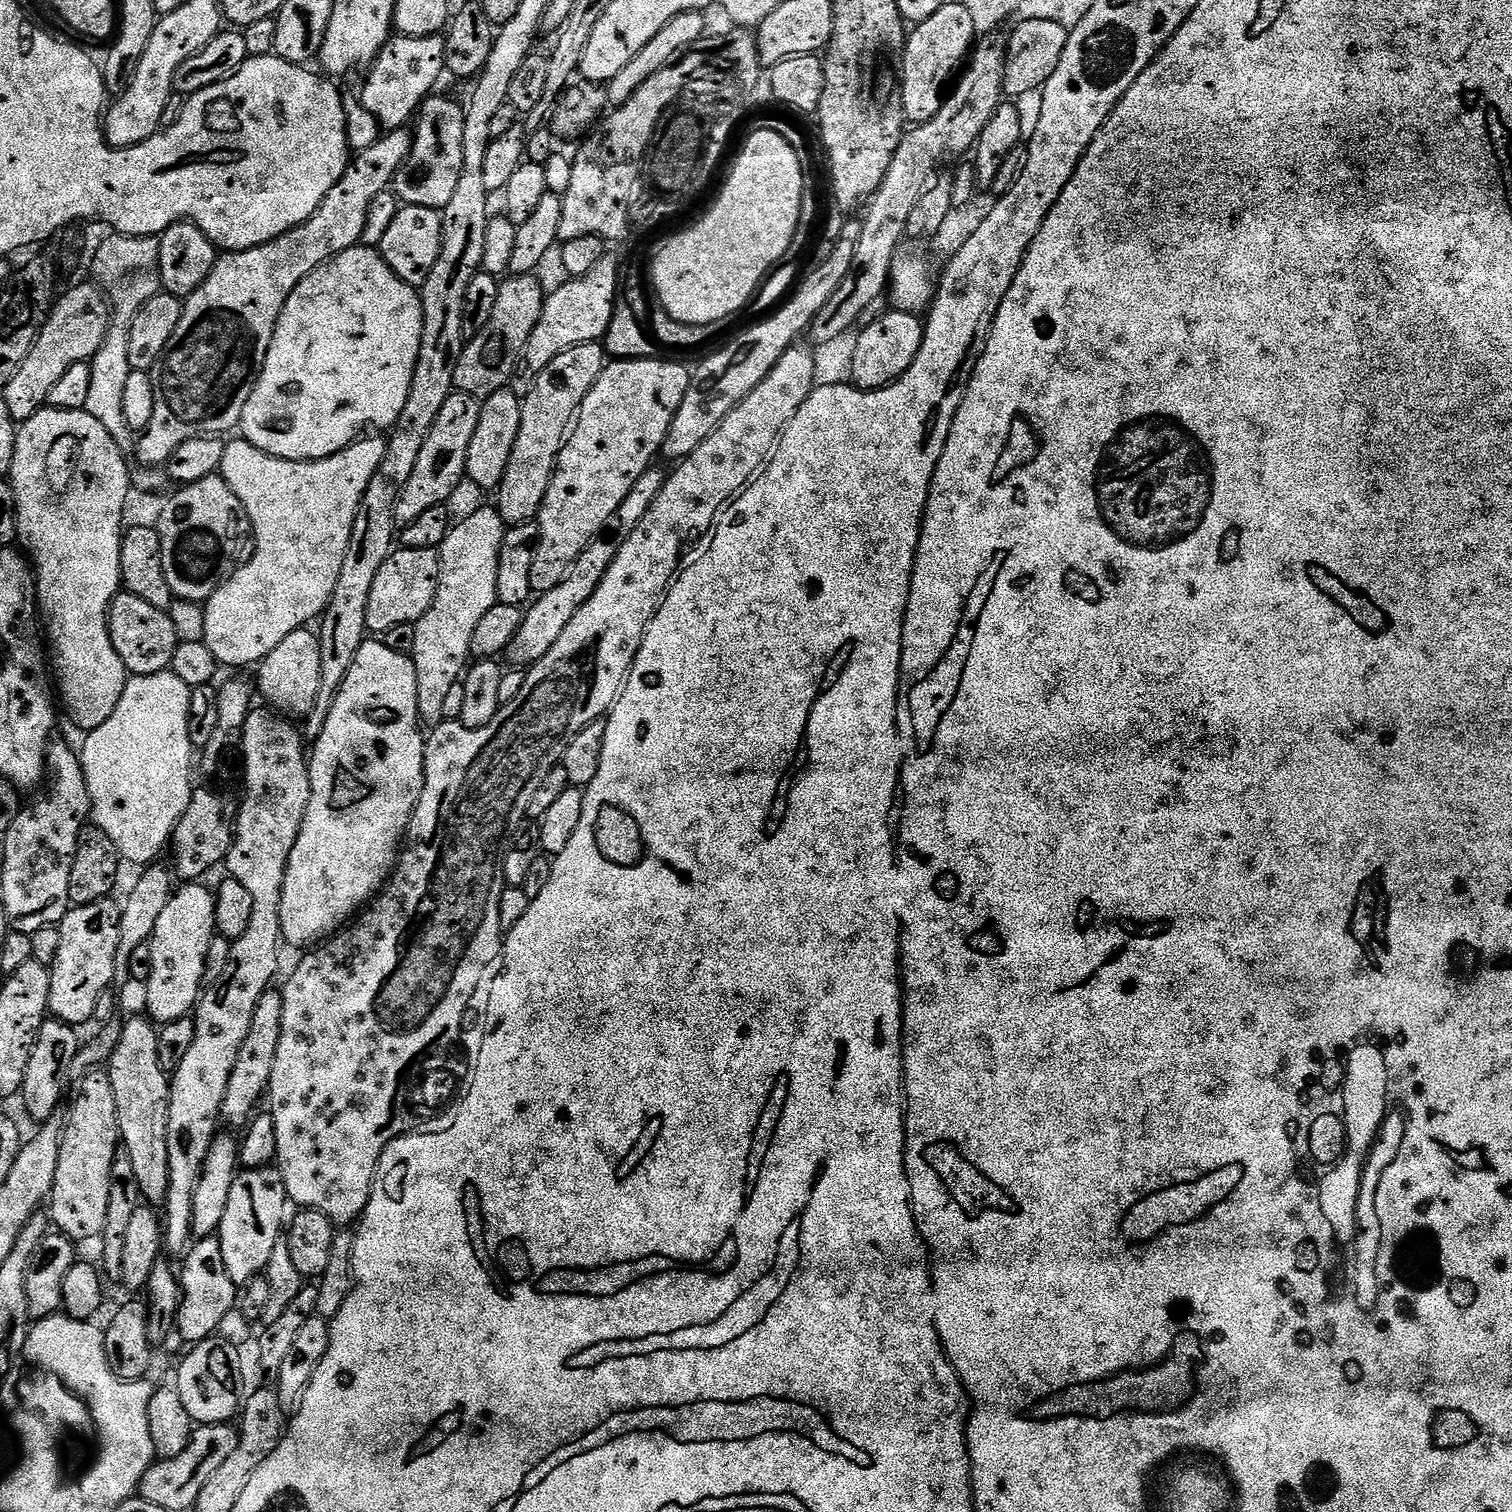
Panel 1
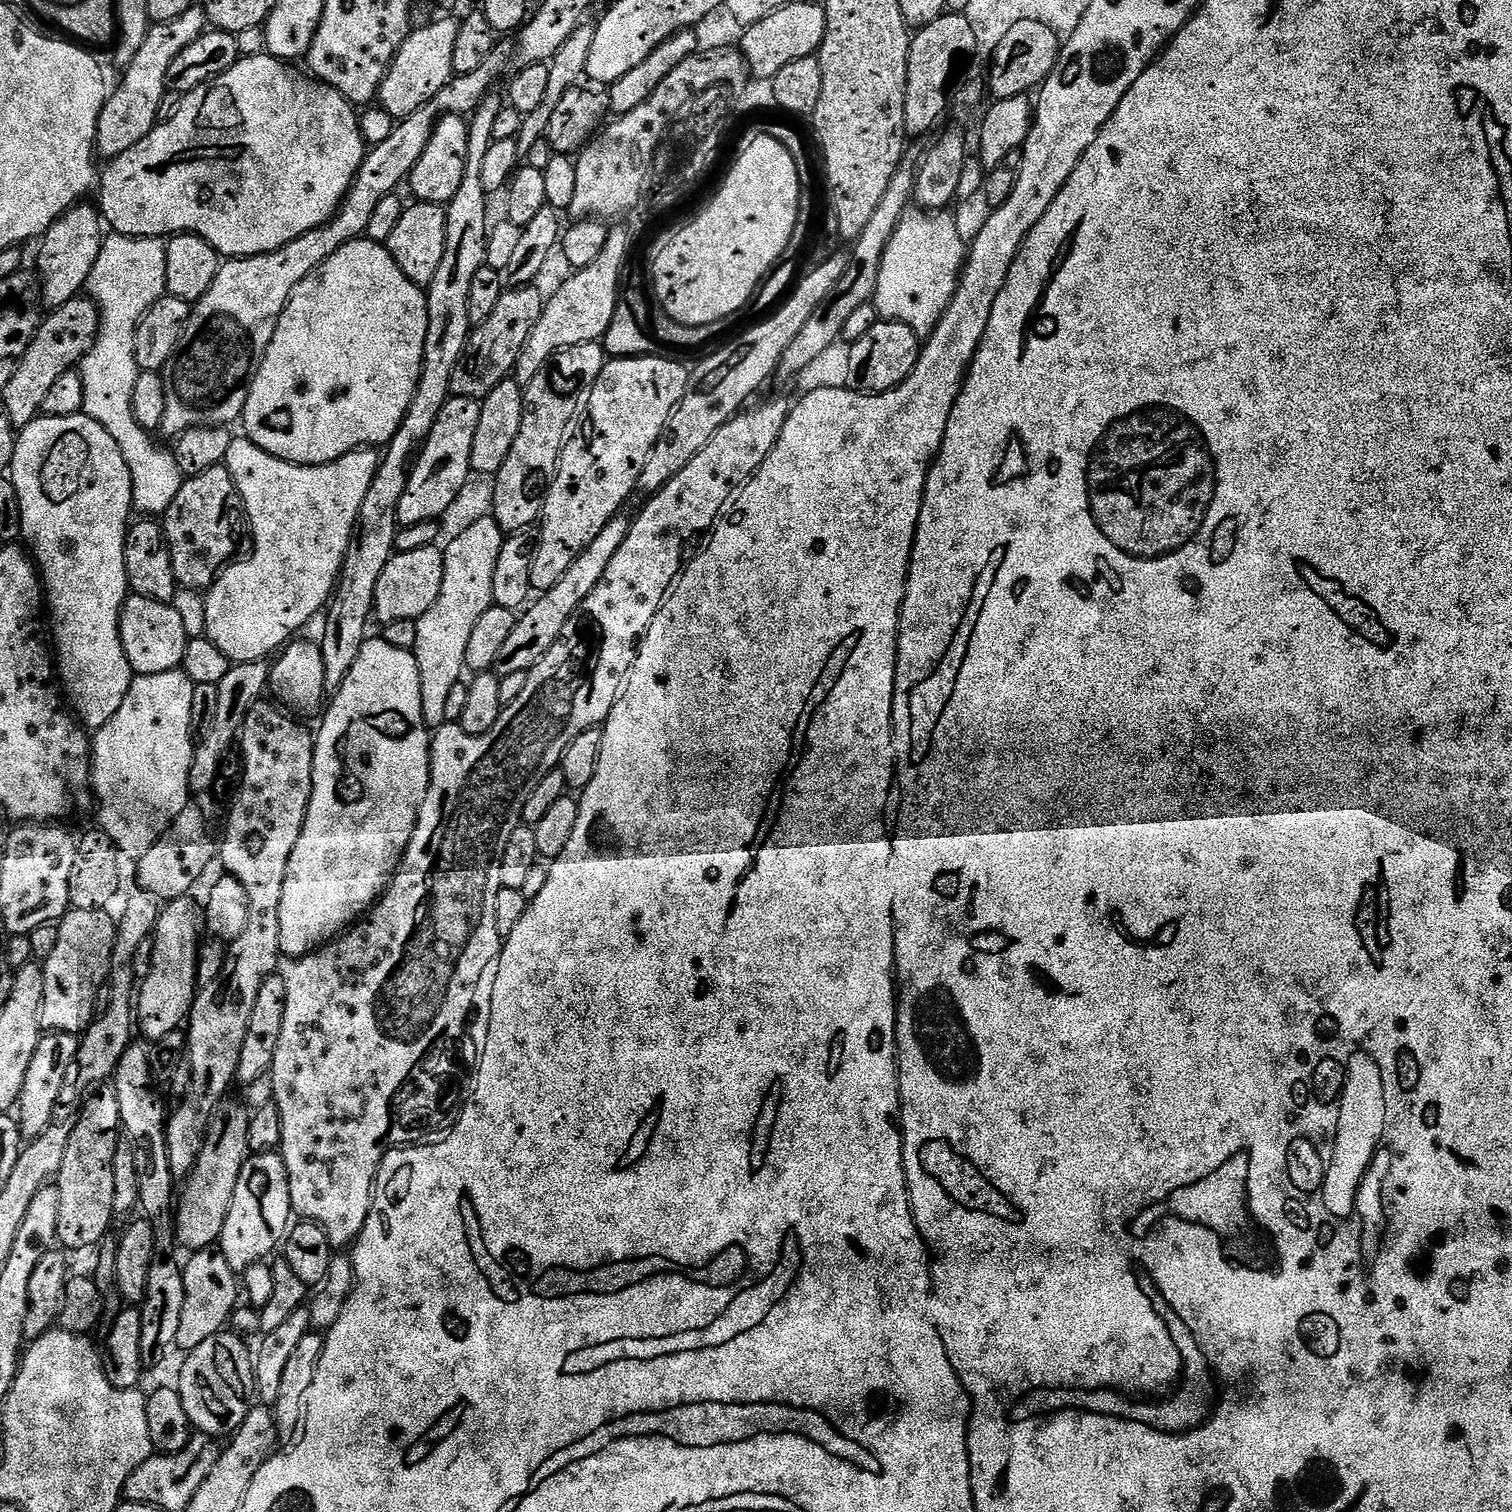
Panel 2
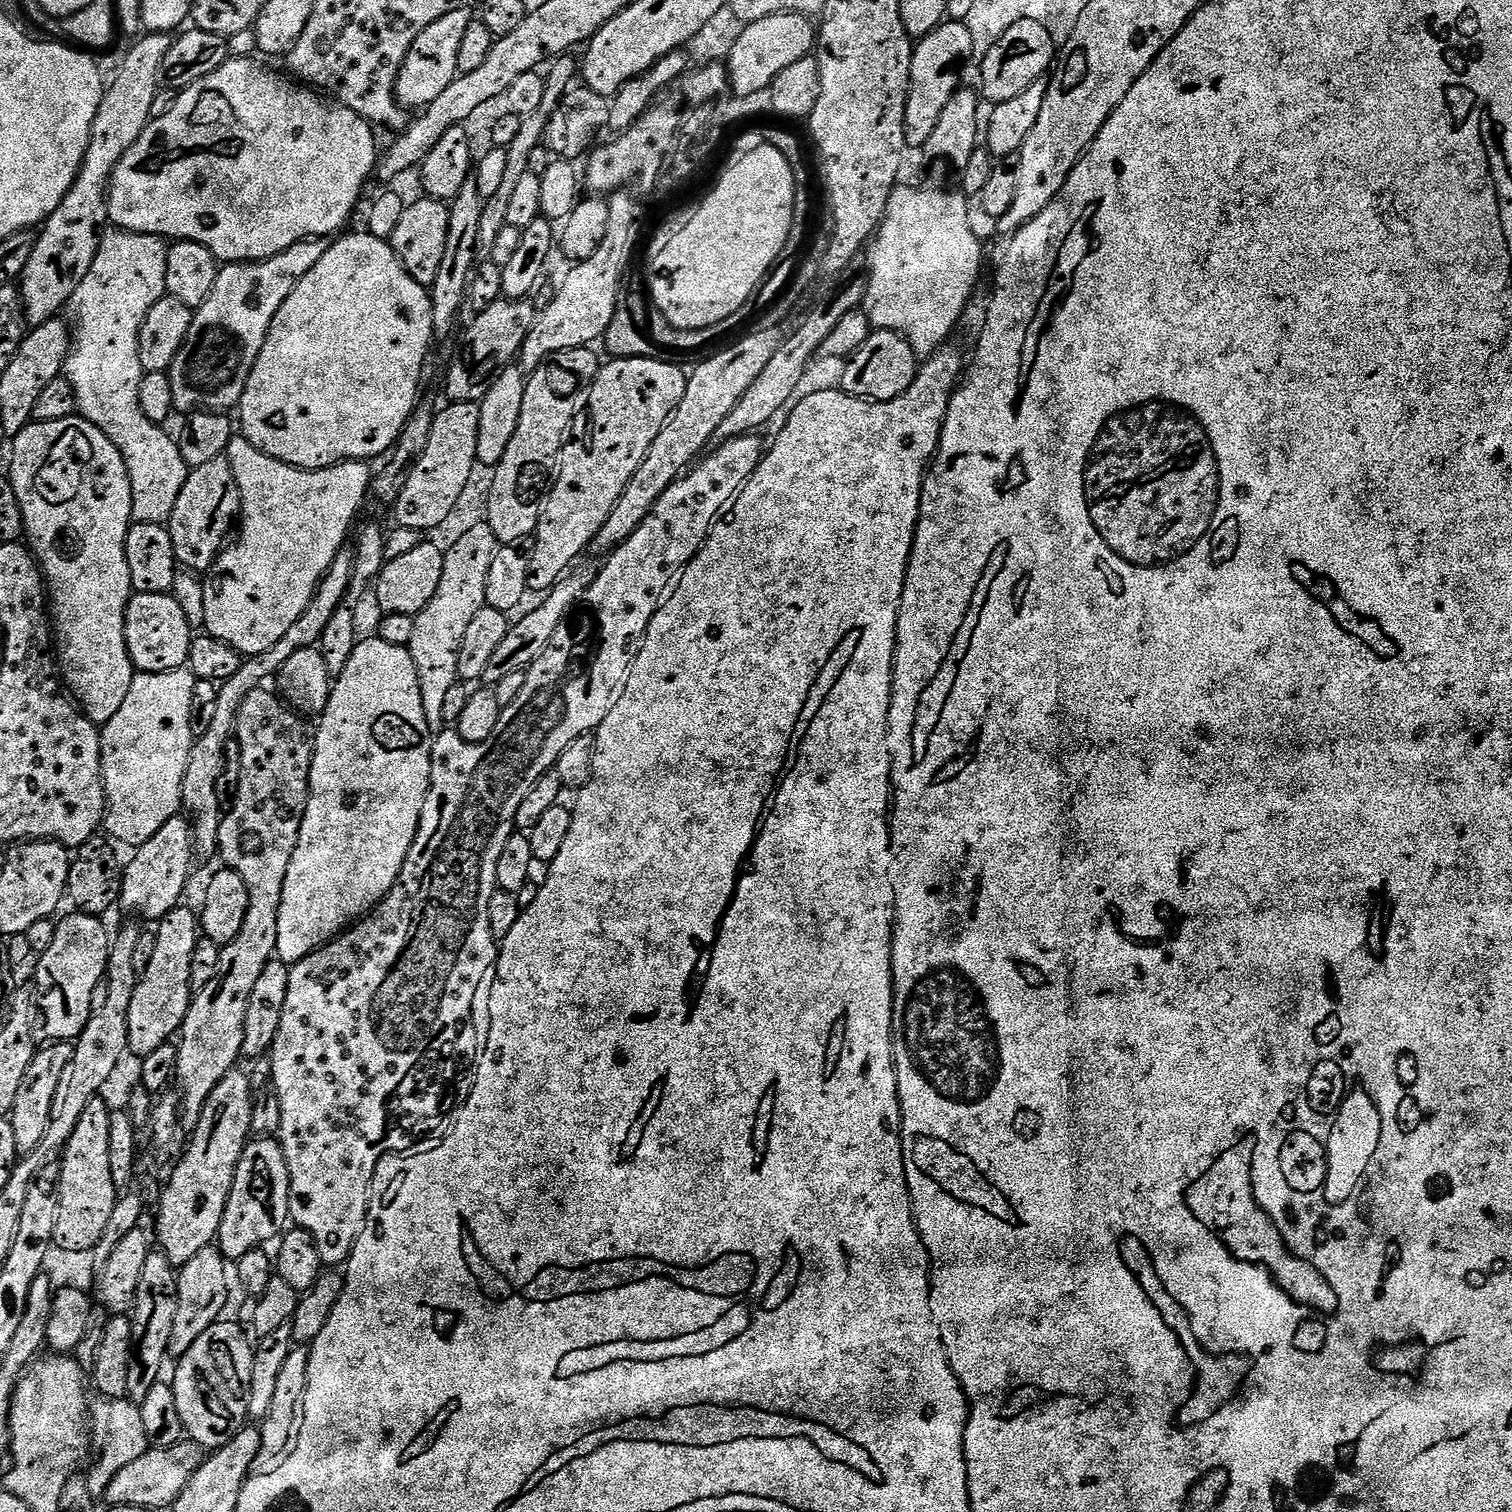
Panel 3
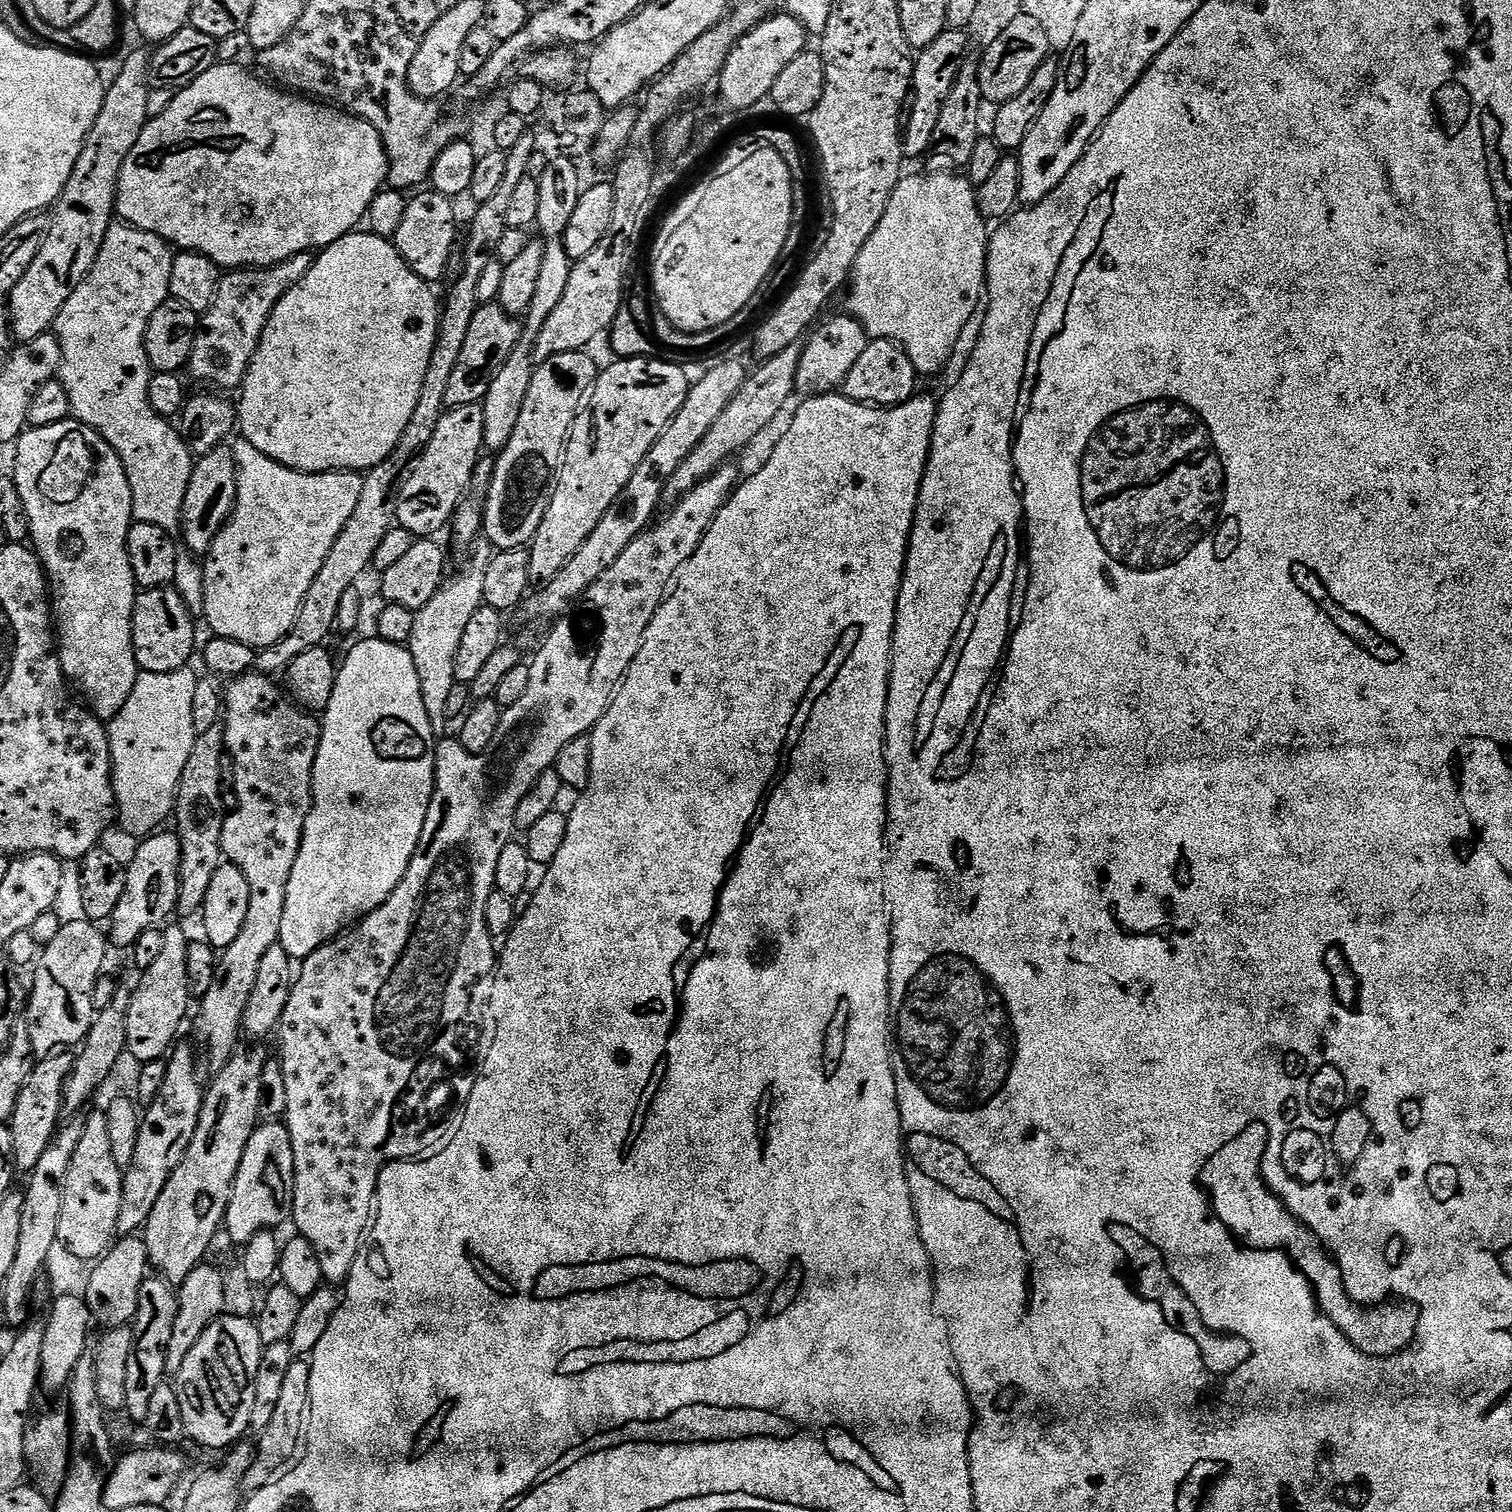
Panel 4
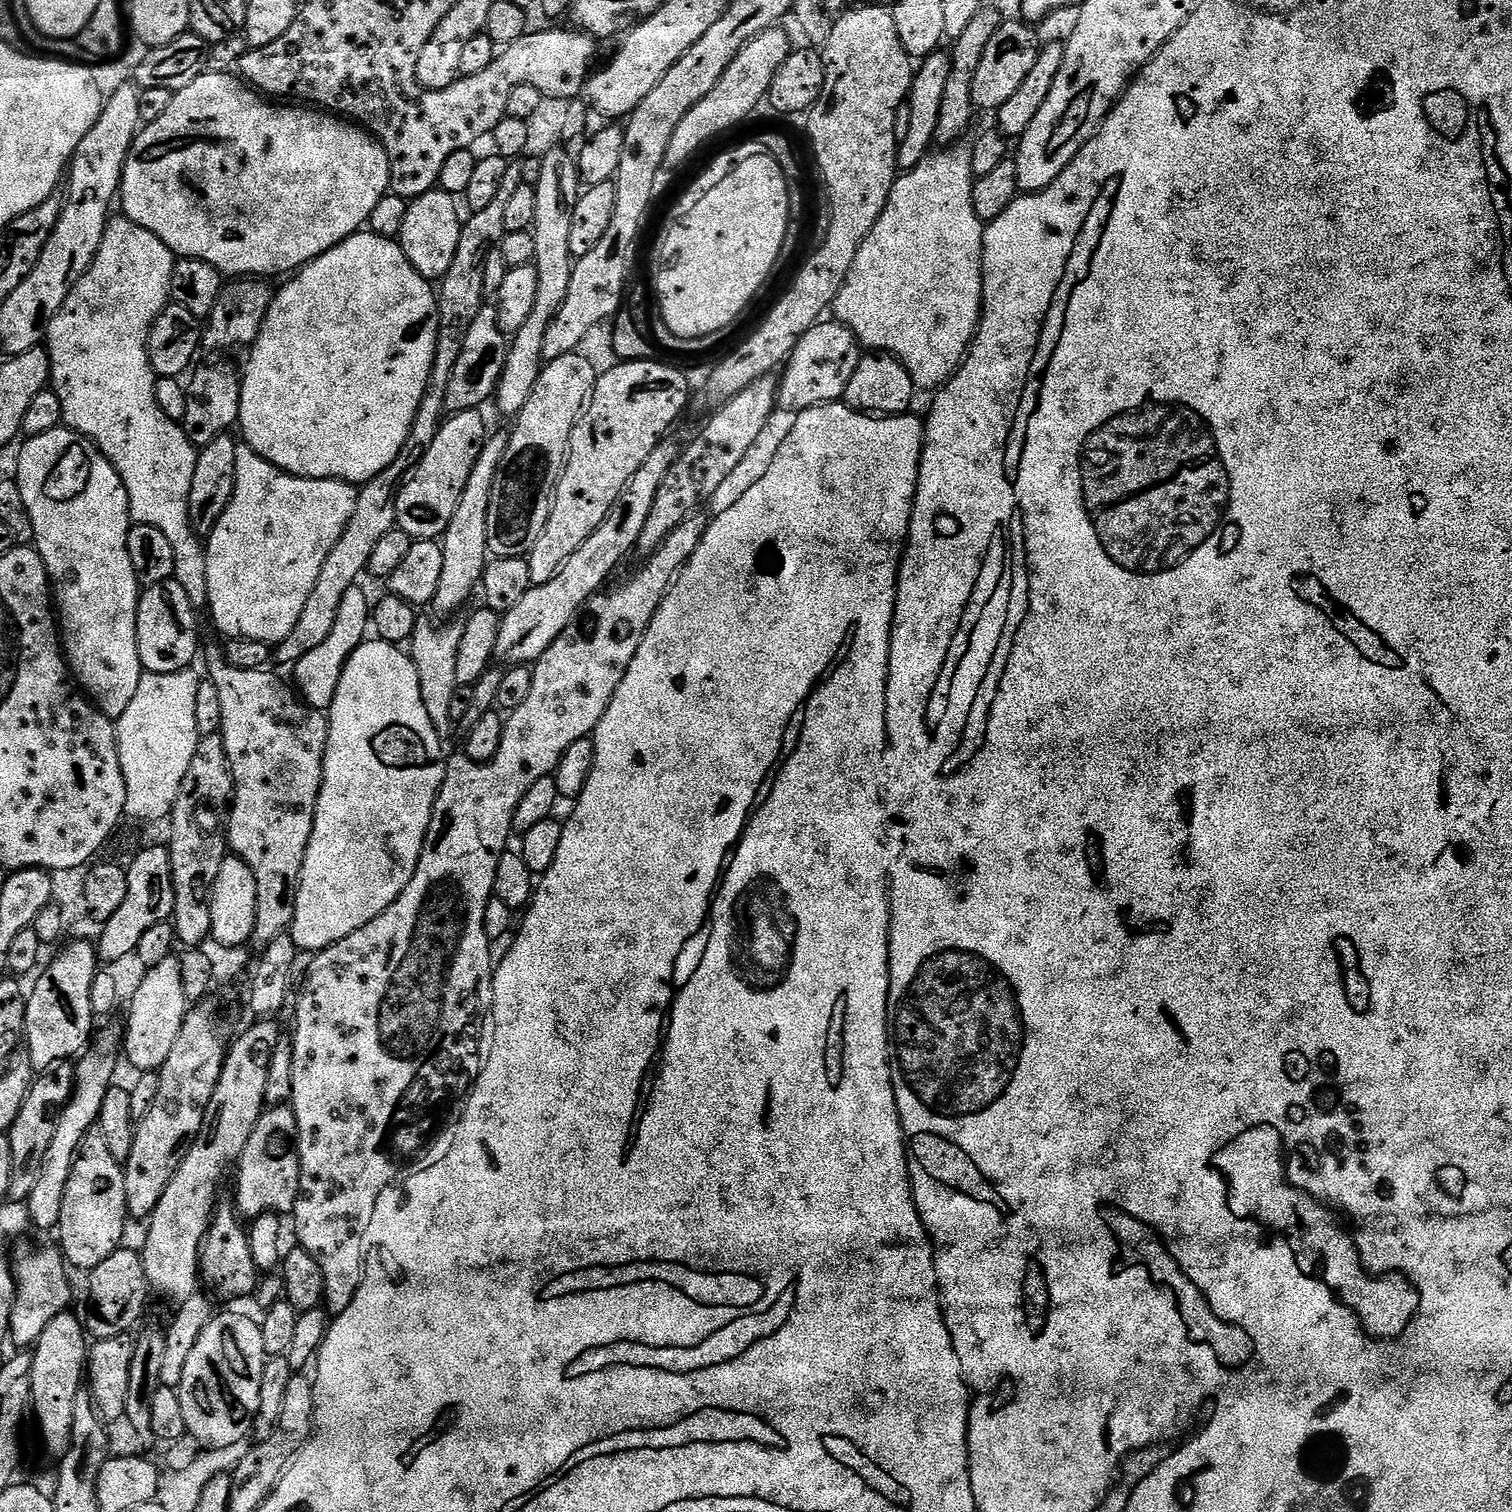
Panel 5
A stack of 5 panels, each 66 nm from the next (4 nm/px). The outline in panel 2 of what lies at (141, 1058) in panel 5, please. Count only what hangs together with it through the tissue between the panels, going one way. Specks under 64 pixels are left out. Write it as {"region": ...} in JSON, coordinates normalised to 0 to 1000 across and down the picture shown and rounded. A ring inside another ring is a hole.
{"region":[[[124,593],[110,596],[110,600],[106,603],[102,617],[99,644],[92,651],[91,658],[89,661],[89,675],[91,678],[92,685],[93,683],[96,688],[103,689],[110,687],[110,684],[117,682],[124,675],[127,663],[131,658],[130,634],[136,614],[133,599],[129,598]]]}

